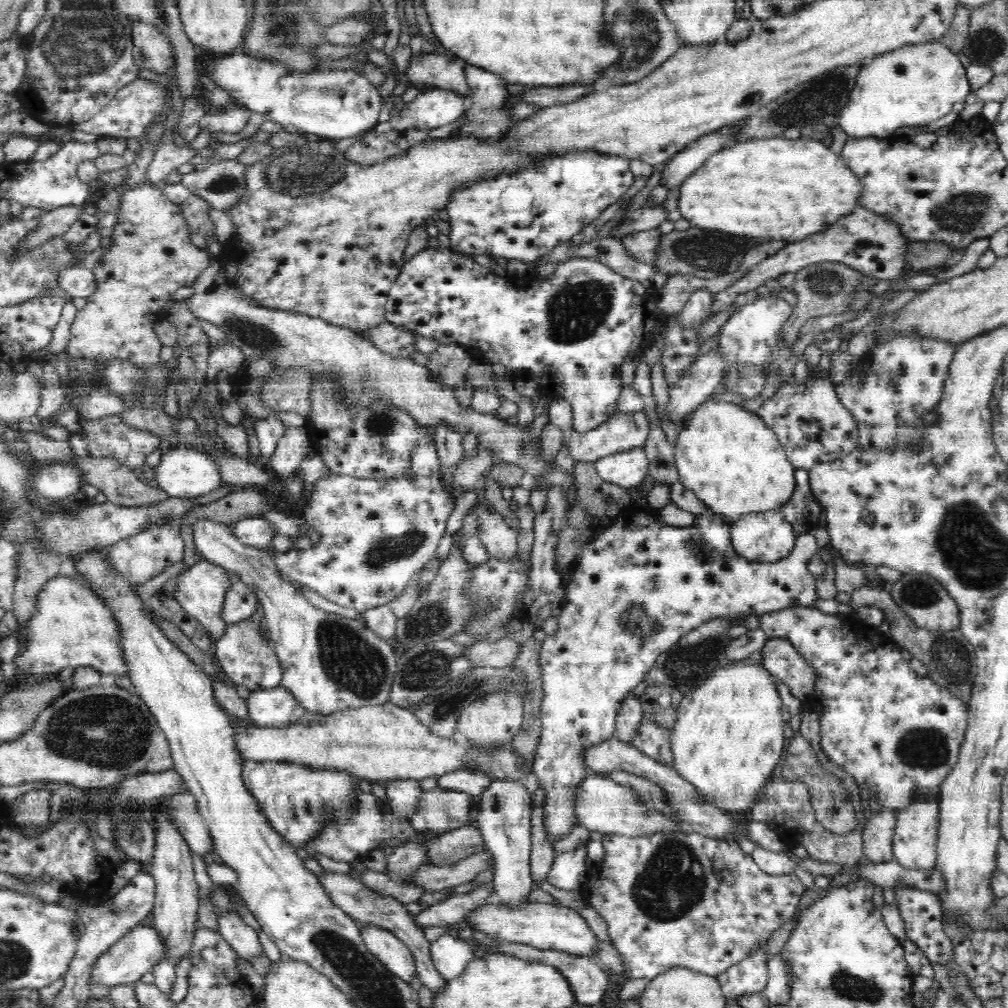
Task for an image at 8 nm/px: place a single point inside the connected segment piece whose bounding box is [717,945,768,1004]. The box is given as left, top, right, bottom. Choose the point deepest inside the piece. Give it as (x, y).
(750, 976)

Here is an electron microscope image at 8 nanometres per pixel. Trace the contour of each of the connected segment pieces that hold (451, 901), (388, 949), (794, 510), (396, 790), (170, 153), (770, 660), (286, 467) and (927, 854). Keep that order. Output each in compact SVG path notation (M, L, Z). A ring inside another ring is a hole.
M490 885L480 886L467 894L452 895L449 899L440 901L434 906L423 906L418 916L413 918L414 925L418 929L464 925L465 918L470 916L476 908L488 904L493 894L494 888Z
M368 922L358 923L361 937L367 949L404 982L412 982L416 976L414 955L392 932Z
M795 469L795 481L794 492L779 511L796 534L808 533L818 526L823 507L810 490L809 472L806 469Z
M396 779L390 781L385 787L387 800L396 814L411 814L414 816L418 810L418 802L425 792L421 781L412 779Z
M166 140L158 150L148 166L146 172L146 182L156 186L158 182L164 180L170 172L176 170L178 166L189 162L190 158L197 155L198 150L192 149L181 142Z
M783 638L768 639L761 648L762 666L776 680L782 680L790 692L801 701L815 689L816 671L810 667L793 647Z
M307 427L287 428L286 433L277 442L271 458L272 469L281 478L289 477L300 470L302 460L313 447L313 439L309 437Z
M916 800L896 812L896 826L893 836L894 860L908 869L934 869L937 862L937 840L939 828L938 800Z

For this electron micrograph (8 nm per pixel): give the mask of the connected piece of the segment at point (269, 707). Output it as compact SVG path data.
M282 685L273 689L252 691L246 698L246 703L248 718L258 726L284 726L307 713Z

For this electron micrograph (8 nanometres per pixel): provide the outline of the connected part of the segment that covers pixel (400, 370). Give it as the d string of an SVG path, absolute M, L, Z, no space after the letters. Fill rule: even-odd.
M212 263L206 270L200 273L200 276L192 282L190 287L194 292L190 298L184 301L188 305L190 312L199 319L211 322L223 329L227 334L228 340L234 346L238 346L244 353L244 358L255 359L260 357L261 360L266 360L271 364L278 366L278 372L286 372L288 369L308 369L312 371L313 383L318 383L320 378L329 378L332 383L332 394L330 398L334 397L337 406L340 403L340 409L350 411L352 409L370 409L371 406L378 405L381 401L386 407L398 409L409 414L409 417L422 428L434 427L438 424L448 425L450 429L460 433L462 436L472 433L476 438L476 443L482 447L486 447L488 451L492 451L496 455L499 463L511 463L518 466L524 472L528 472L533 478L543 478L544 484L547 488L554 488L559 486L564 494L572 488L574 479L570 474L561 470L556 465L548 463L548 460L537 454L537 449L541 447L540 435L543 432L544 426L549 423L549 408L541 416L536 416L530 428L523 428L516 424L510 425L507 420L495 418L492 414L478 413L472 408L463 408L456 399L453 388L435 382L427 366L422 366L412 362L411 358L394 358L375 346L371 339L364 338L363 335L357 334L352 329L344 328L343 326L336 326L319 318L312 318L301 314L283 312L278 309L259 308L249 304L245 300L239 290L228 286L227 283L218 285L216 289L210 289L213 277L216 277L220 267L217 263Z

